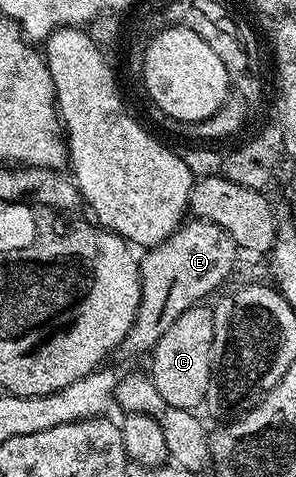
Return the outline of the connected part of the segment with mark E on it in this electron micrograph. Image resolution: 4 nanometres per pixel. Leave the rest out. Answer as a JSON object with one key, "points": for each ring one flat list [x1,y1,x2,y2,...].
{"points":[[204,219,187,220,162,243,149,248,138,259,140,273,140,305,132,329,119,345,117,354,126,359,145,356,168,333,168,325,188,309,199,306,234,271,240,248,219,226]]}

